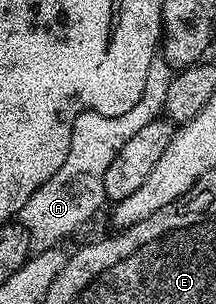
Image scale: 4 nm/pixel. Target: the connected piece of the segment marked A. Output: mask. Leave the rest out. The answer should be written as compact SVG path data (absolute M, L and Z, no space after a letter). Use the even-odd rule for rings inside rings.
M155 60L148 68L144 96L140 96L140 100L136 100L136 105L129 112L124 112L120 116L104 116L97 114L94 110L85 110L83 114L77 114L72 128L72 144L68 148L68 156L64 156L64 164L60 164L60 168L56 168L56 176L52 176L47 182L40 184L40 188L36 188L36 192L32 192L28 204L24 204L24 208L17 216L17 221L29 232L30 241L35 251L49 250L62 244L69 234L80 229L101 208L102 202L107 201L102 177L104 172L108 172L108 164L112 164L116 152L120 148L124 148L124 144L128 144L128 140L132 140L132 136L136 136L136 132L140 132L140 128L144 128L144 124L155 121L163 113L171 77L172 68L168 63L164 60Z

